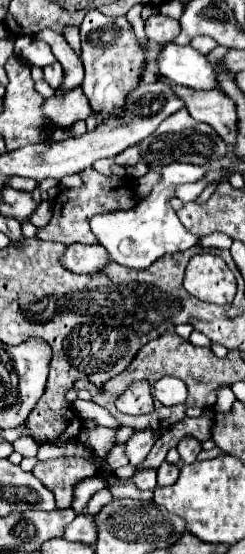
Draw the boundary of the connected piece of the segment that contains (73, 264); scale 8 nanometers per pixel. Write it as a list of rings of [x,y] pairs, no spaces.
[[[72,243],[62,253],[62,267],[74,273],[96,273],[108,263],[106,253],[98,245]]]

